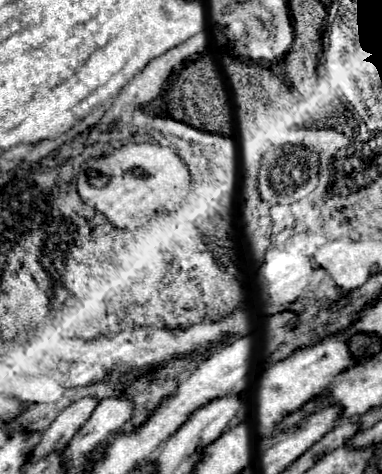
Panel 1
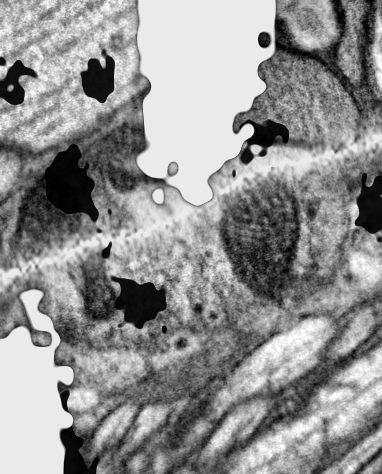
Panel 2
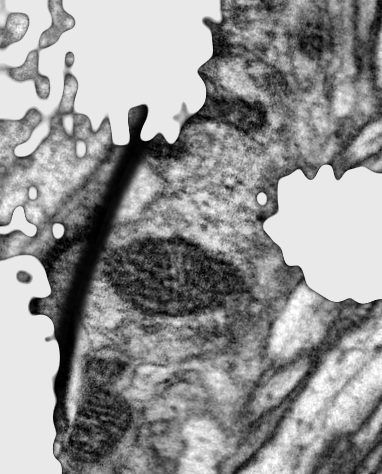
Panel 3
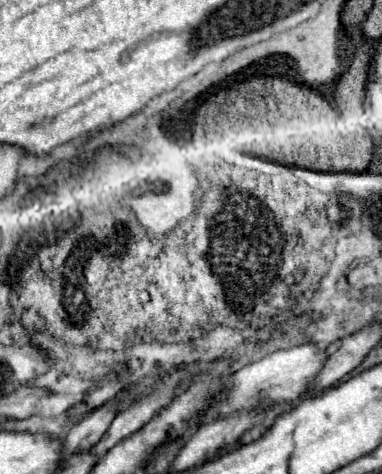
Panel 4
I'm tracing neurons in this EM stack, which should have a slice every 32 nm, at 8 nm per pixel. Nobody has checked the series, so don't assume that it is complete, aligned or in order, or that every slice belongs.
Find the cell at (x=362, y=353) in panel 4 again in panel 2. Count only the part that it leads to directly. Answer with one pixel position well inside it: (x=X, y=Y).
(x=354, y=326)

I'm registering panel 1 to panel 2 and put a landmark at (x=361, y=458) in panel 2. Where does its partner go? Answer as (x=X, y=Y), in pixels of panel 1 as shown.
(x=285, y=459)

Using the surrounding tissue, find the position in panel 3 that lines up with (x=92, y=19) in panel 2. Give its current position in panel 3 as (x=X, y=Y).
(x=1, y=136)

